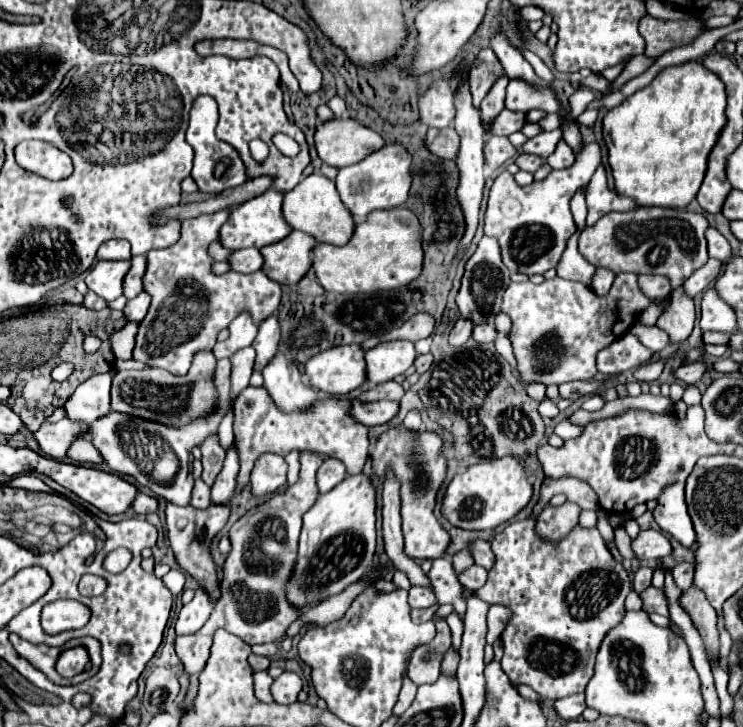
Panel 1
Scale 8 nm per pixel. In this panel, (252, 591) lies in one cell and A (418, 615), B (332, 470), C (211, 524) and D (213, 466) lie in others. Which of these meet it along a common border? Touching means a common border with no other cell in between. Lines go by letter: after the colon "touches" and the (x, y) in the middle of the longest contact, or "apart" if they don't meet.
A: apart
B: touches (315, 476)
C: touches (219, 593)
D: apart

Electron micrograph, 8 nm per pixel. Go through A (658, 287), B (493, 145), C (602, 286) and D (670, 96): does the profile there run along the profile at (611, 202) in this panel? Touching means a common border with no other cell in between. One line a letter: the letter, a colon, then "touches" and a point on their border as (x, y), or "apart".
A: apart
B: apart
C: apart
D: touches (625, 197)

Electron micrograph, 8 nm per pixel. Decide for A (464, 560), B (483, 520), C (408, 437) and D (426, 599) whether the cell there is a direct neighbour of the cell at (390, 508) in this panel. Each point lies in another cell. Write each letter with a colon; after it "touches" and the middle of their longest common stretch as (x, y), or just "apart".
A: apart
B: apart
C: touches (400, 515)
D: touches (421, 584)

